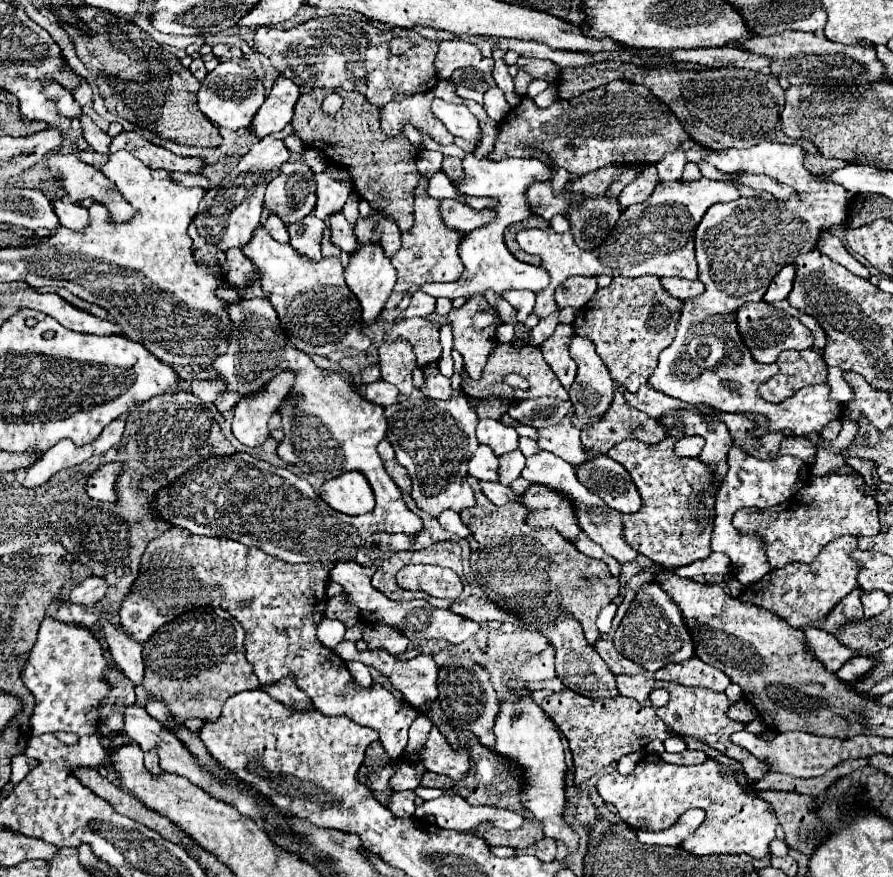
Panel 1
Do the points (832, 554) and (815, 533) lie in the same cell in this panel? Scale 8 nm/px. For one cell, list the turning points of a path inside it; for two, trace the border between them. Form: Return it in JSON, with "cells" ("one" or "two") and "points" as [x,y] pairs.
{"cells":"two","points":[[789,564],[797,561],[812,563],[821,552],[821,549],[824,549],[831,541],[835,541],[839,537],[854,535],[858,538]]}

